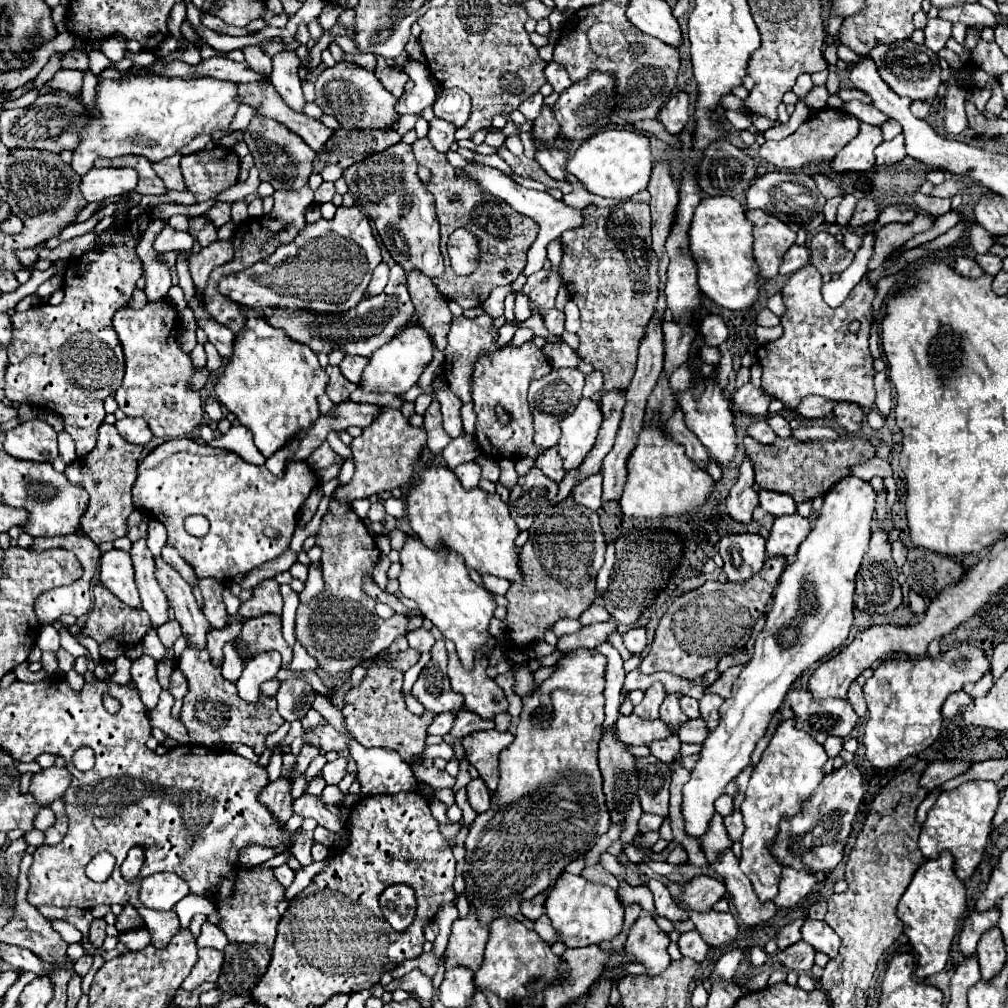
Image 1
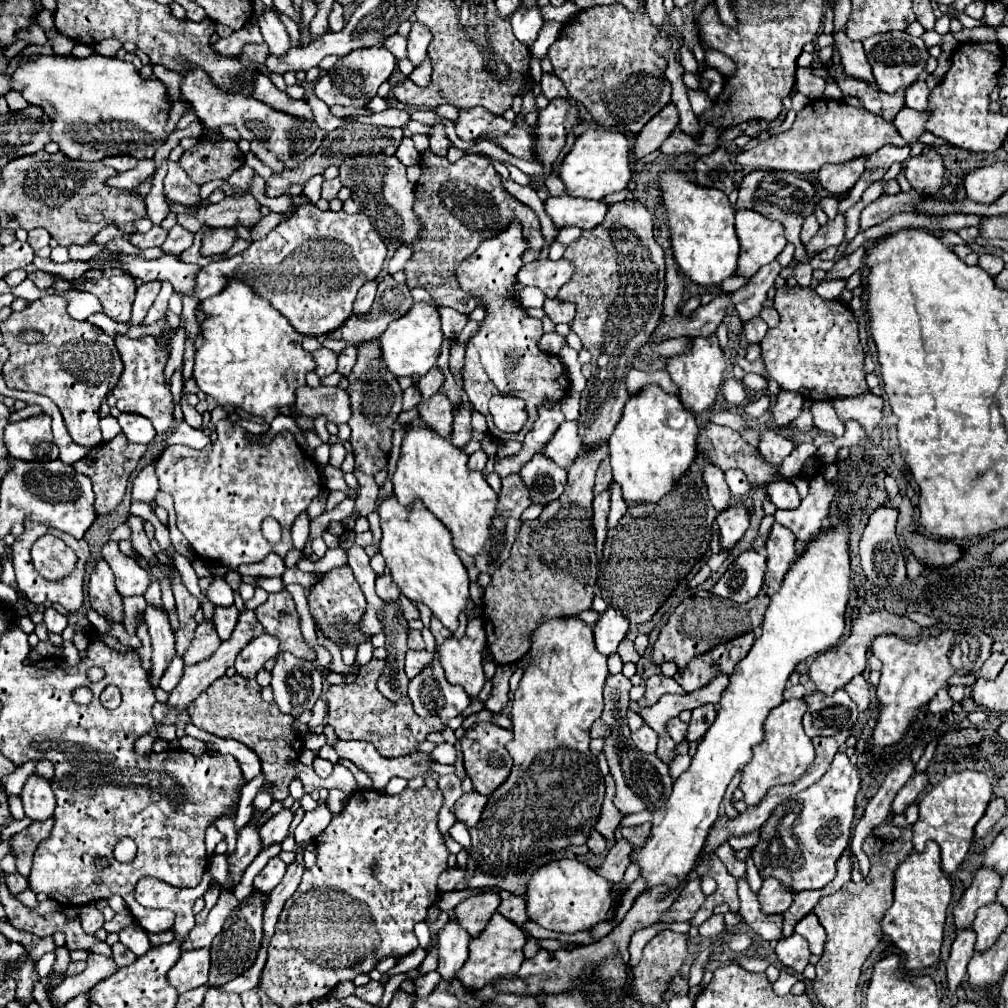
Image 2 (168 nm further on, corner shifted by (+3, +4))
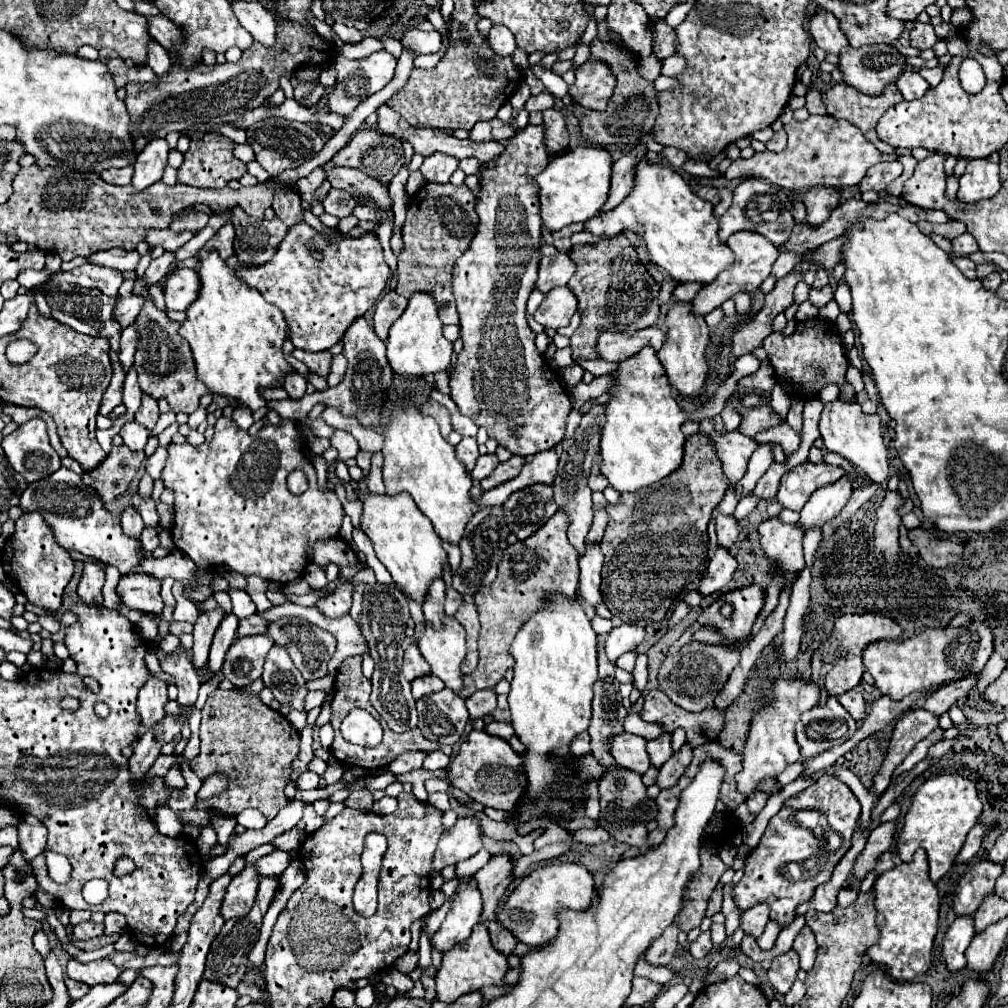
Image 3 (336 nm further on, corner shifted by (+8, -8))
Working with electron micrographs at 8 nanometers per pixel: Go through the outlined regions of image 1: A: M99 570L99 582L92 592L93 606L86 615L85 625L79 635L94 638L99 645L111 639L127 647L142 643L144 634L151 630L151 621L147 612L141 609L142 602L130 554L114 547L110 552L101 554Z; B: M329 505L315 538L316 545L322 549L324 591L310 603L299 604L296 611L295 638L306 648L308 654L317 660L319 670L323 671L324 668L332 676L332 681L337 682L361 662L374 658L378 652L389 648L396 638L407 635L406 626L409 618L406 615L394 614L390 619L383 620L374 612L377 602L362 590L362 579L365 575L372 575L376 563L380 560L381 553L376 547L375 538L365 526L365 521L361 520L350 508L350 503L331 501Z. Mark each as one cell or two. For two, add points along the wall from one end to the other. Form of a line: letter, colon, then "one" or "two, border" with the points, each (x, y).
A: two, border (99, 582), (131, 607), (140, 609)
B: one

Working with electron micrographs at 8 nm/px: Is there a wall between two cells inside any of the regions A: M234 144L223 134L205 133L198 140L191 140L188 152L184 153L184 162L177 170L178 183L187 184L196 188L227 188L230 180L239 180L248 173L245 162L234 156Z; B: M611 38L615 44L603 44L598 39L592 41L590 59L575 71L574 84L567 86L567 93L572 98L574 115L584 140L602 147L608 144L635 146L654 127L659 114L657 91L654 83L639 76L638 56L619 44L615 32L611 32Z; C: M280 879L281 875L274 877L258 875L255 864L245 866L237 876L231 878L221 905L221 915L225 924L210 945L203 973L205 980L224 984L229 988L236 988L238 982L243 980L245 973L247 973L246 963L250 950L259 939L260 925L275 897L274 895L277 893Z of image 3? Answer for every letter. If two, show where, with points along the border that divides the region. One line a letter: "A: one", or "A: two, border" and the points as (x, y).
A: one
B: two, border (590, 59), (600, 59), (613, 72), (616, 85), (605, 110), (588, 109), (573, 103)
C: two, border (259, 875), (257, 878), (257, 890), (250, 909), (241, 917), (230, 918), (225, 921)

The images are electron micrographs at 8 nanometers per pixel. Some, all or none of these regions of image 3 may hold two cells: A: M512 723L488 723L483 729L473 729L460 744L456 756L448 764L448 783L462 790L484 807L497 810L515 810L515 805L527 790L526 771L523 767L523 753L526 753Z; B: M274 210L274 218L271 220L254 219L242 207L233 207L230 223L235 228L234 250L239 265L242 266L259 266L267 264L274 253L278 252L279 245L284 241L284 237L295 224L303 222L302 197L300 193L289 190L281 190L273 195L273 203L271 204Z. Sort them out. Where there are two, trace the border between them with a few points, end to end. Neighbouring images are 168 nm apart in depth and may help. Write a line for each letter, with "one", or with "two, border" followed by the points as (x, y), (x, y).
A: two, border (483, 729), (490, 734), (505, 739), (521, 755)
B: one

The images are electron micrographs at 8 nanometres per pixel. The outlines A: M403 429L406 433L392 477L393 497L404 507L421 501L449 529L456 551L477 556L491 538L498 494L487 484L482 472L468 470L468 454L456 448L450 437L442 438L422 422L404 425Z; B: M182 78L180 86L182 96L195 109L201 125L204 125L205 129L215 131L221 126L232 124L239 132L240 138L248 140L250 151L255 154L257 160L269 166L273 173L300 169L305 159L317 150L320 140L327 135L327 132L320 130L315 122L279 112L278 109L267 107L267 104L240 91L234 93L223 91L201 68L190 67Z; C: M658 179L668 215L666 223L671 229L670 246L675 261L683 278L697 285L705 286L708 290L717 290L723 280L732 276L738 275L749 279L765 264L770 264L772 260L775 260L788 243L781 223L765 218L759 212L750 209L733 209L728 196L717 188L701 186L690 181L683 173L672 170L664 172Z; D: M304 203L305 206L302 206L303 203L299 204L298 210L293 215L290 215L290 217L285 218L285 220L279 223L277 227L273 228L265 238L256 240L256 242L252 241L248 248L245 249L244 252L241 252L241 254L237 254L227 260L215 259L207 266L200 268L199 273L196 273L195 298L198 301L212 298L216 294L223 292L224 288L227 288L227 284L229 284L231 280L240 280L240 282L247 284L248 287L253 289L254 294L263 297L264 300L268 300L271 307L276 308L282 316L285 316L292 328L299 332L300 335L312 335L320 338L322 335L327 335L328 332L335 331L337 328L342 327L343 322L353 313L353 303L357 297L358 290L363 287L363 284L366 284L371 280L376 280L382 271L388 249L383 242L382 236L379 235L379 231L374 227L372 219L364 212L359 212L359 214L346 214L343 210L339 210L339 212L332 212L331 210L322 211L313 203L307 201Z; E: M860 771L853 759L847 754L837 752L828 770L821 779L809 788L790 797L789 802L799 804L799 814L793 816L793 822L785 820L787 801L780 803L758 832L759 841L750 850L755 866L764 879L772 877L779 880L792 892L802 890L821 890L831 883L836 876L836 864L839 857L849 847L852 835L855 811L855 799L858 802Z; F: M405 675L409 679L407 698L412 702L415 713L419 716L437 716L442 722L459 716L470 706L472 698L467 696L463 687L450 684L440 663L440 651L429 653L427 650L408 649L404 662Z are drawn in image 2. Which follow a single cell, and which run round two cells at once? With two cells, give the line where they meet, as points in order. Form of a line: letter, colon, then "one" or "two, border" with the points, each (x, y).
A: one
B: one
C: two, border (737, 210), (733, 219), (739, 244), (736, 274)
D: one
E: one
F: two, border (432, 653), (430, 661), (417, 675), (410, 679)

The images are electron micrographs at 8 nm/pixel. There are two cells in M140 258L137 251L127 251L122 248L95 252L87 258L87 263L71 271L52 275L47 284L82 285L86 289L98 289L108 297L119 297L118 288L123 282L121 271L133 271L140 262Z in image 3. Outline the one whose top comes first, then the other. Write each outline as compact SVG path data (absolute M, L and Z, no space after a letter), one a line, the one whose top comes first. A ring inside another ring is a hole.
M122 248L95 252L87 258L87 263L113 268L118 271L134 270L140 262L140 254L137 251L127 251Z
M85 263L71 271L62 271L49 277L48 285L70 283L82 285L86 289L98 289L108 297L119 297L118 288L122 285L121 271L105 266Z

